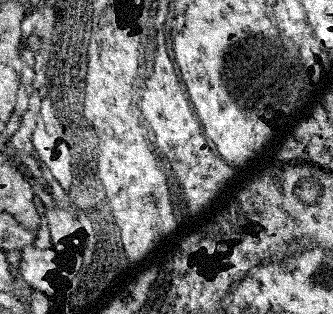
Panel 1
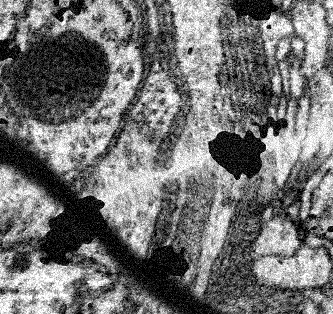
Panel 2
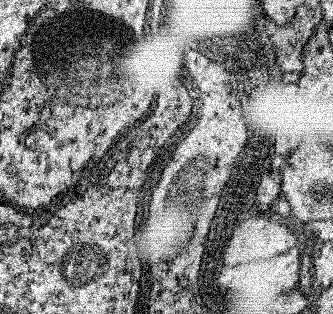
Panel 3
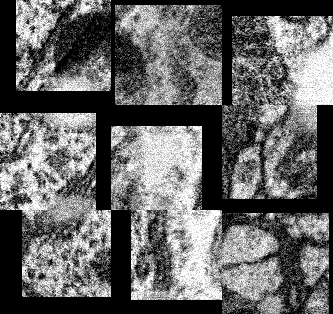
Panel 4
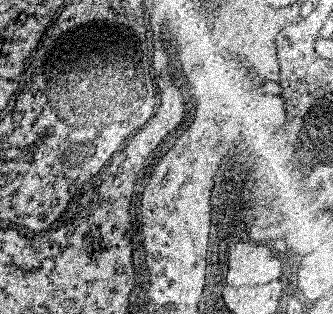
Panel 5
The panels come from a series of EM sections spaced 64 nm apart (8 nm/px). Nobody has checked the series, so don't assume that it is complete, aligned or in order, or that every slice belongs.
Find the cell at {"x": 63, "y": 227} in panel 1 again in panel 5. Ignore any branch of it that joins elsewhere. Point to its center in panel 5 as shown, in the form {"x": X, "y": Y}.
{"x": 249, "y": 265}

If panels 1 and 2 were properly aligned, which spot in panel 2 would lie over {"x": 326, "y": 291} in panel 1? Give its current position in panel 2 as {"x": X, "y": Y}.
{"x": 16, "y": 276}

